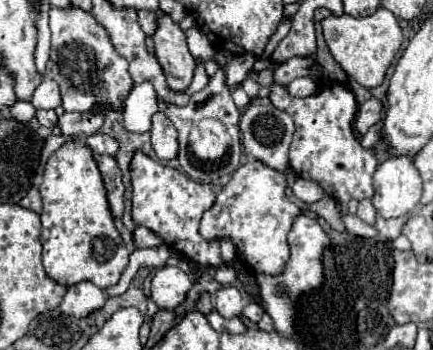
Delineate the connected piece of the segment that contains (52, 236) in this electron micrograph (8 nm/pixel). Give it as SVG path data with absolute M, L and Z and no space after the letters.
M84 139L64 145L48 159L40 195L44 203L40 241L46 273L62 285L80 281L92 281L100 289L116 285L128 265L130 251L114 227L102 175Z

